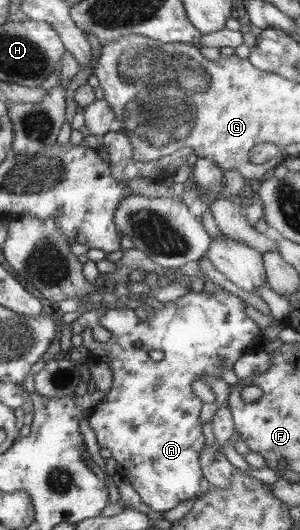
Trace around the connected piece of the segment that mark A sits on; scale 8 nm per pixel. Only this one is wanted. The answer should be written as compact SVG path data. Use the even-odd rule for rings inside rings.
M216 286L216 289L213 293L190 290L175 301L163 302L161 309L155 308L155 312L148 313L143 321L132 309L109 308L98 320L99 327L110 332L111 338L105 342L95 340L90 327L80 333L90 360L95 363L107 363L113 372L113 387L89 413L89 426L97 435L100 448L107 448L113 454L118 473L131 483L143 503L160 513L193 499L201 487L199 459L202 451L205 451L205 437L201 433L199 411L203 403L195 393L193 384L204 376L222 379L222 373L225 370L233 370L240 357L264 351L262 331L257 323L245 314L245 301L221 286ZM135 343L141 343L141 349L135 347ZM155 349L163 351L164 357L161 361L151 360L149 351Z

